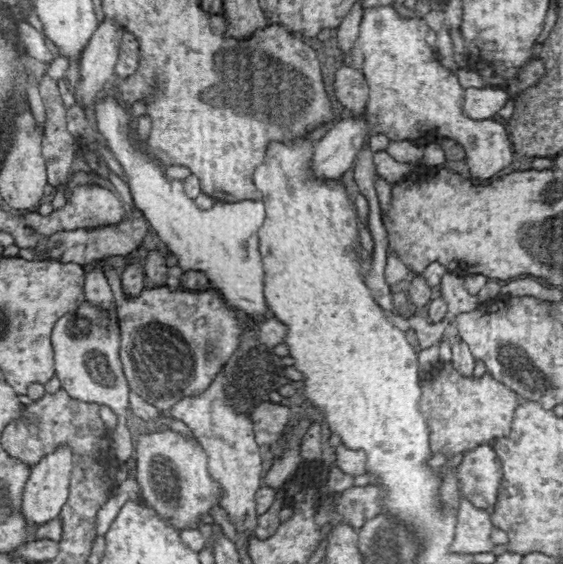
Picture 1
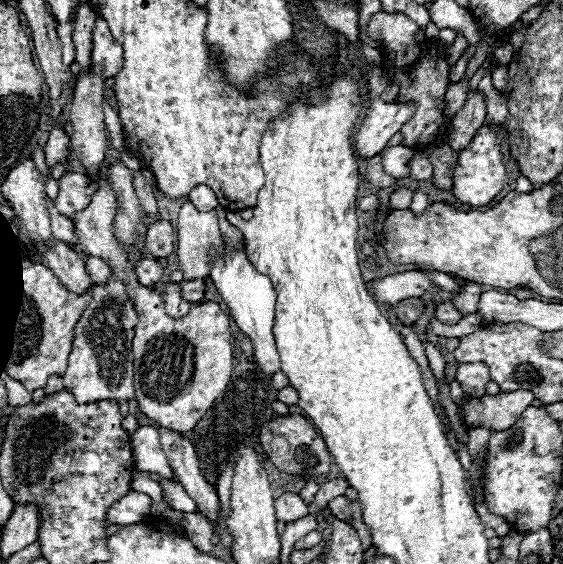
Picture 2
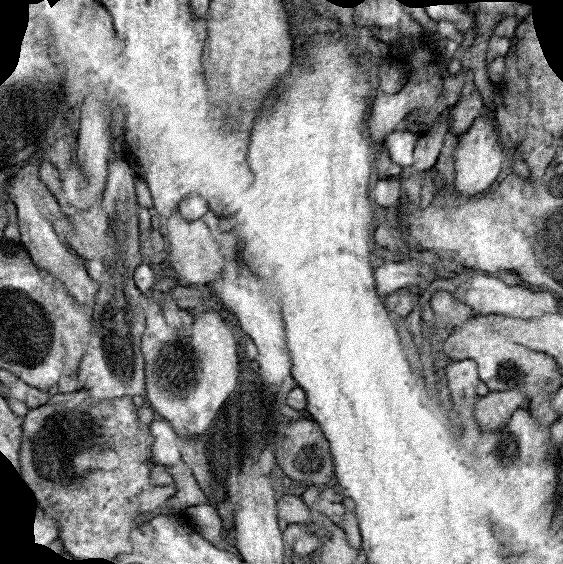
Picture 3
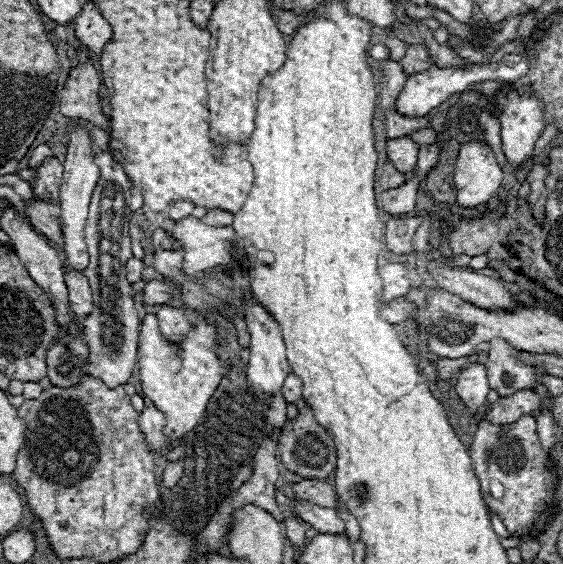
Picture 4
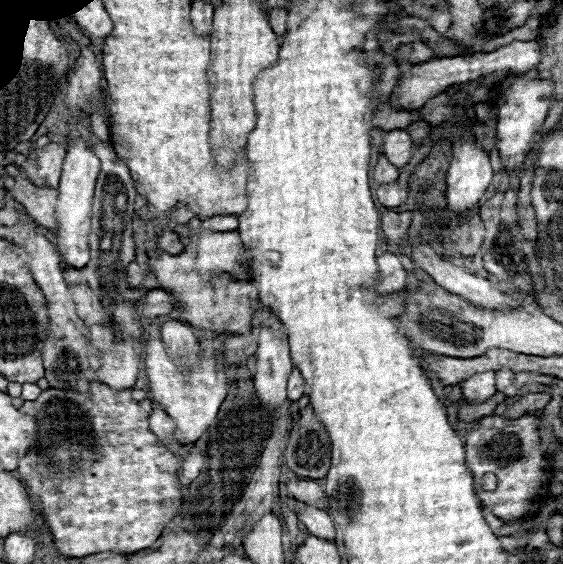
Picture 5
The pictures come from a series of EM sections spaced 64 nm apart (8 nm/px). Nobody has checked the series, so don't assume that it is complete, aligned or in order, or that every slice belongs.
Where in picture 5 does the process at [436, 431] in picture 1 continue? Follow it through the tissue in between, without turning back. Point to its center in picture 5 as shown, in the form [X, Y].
[537, 401]

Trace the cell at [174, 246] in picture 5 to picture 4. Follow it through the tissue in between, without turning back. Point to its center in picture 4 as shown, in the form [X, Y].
[161, 240]

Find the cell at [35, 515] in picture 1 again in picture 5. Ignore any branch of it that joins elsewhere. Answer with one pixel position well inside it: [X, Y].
[19, 551]

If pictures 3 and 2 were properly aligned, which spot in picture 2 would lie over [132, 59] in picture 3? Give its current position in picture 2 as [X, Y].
[131, 62]

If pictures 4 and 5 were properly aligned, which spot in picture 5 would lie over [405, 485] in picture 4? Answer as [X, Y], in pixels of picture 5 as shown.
[390, 484]

